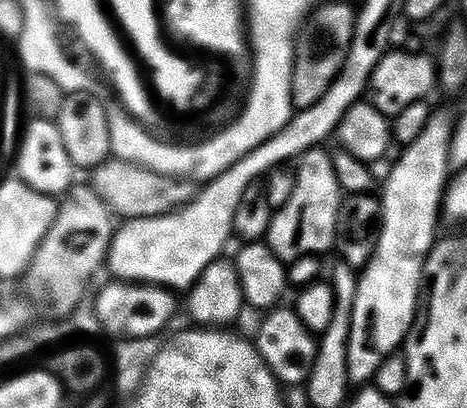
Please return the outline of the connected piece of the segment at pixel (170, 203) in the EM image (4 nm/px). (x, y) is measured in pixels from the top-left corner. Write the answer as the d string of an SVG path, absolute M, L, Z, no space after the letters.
M108 158L103 164L97 164L92 169L92 176L94 176L92 186L96 190L96 194L100 194L100 198L115 217L122 216L118 218L125 218L126 220L152 218L153 216L163 216L169 212L175 212L177 208L183 208L189 200L194 199L200 191L199 185L193 179L169 176L166 172L148 170L139 164L117 158Z

